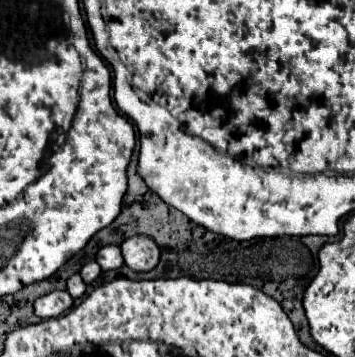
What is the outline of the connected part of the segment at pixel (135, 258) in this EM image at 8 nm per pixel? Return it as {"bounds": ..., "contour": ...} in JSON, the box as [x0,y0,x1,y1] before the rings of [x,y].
{"bounds":[121,236,161,272],"contour":[[[131,236],[127,238],[123,244],[121,244],[121,250],[123,250],[123,258],[125,258],[125,264],[137,272],[147,272],[147,270],[153,270],[159,262],[159,256],[161,256],[161,250],[157,246],[157,242],[153,238],[147,238],[147,236]]]}

